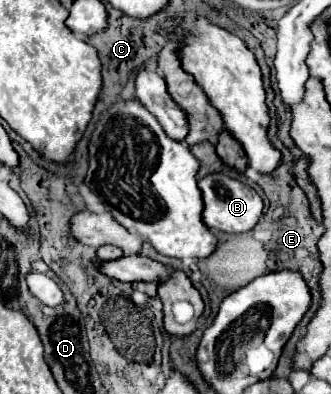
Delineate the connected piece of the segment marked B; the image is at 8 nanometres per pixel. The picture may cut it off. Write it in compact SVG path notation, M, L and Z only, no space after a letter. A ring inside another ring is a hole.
M207 174L197 184L203 194L203 202L205 202L203 222L207 224L207 228L219 230L219 232L233 232L233 234L249 232L255 228L261 216L261 210L263 210L263 200L253 188L225 174Z

